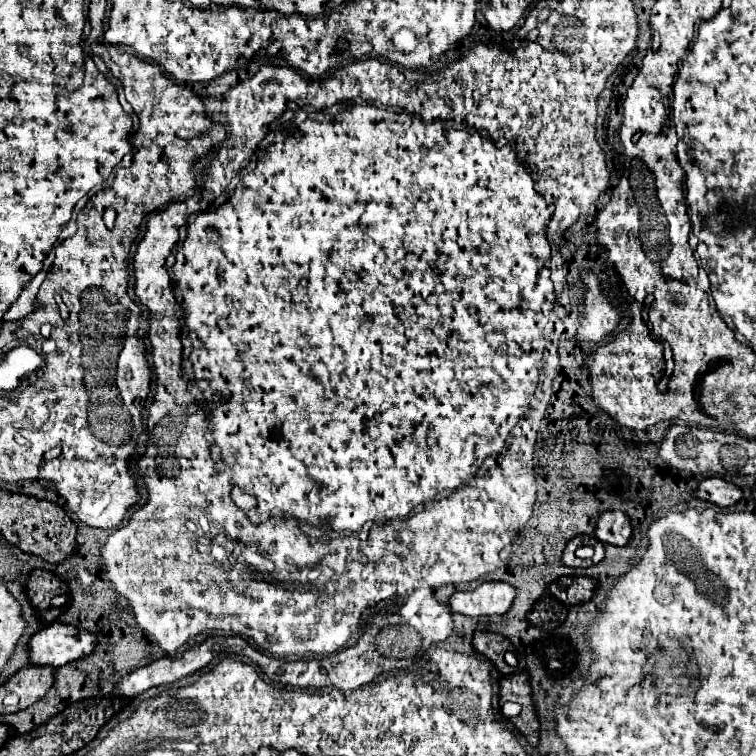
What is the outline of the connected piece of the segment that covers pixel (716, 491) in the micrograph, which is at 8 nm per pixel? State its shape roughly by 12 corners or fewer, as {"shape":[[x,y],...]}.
{"shape":[[707,478],[695,496],[715,506],[733,506],[741,488],[721,478]]}

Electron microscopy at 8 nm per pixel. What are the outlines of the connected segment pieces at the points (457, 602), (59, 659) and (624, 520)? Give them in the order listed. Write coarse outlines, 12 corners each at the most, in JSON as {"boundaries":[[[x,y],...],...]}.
{"boundaries":[[[485,582],[451,596],[465,616],[501,616],[517,592],[505,582]],[[53,622],[29,640],[31,662],[65,666],[95,650],[87,630]],[[603,512],[595,536],[605,544],[627,546],[633,538],[629,516]]]}

